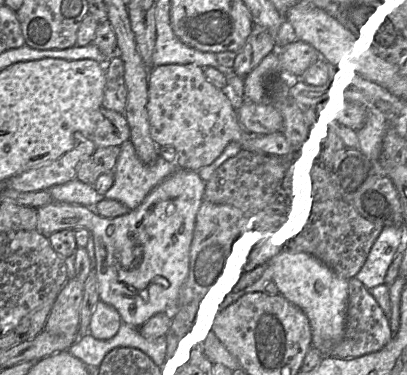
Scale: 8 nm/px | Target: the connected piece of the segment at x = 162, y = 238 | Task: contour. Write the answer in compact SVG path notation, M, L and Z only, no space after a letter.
M180 168L156 187L137 209L114 219L99 216L94 208L53 202L37 210L37 232L49 238L60 231L88 230L95 245L101 301L114 309L125 324L140 329L156 314L164 313L173 318L183 309L182 287L189 276L190 249L197 213L204 201L205 187L206 182L198 172Z

